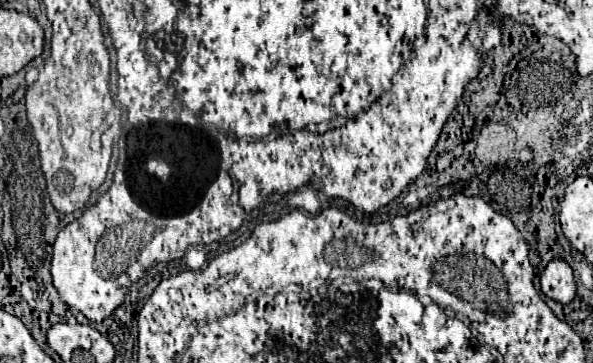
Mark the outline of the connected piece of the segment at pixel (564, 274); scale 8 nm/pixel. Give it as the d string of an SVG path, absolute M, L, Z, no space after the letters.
M563 259L549 261L549 265L541 273L541 291L559 303L573 301L575 277L573 277L571 265Z

